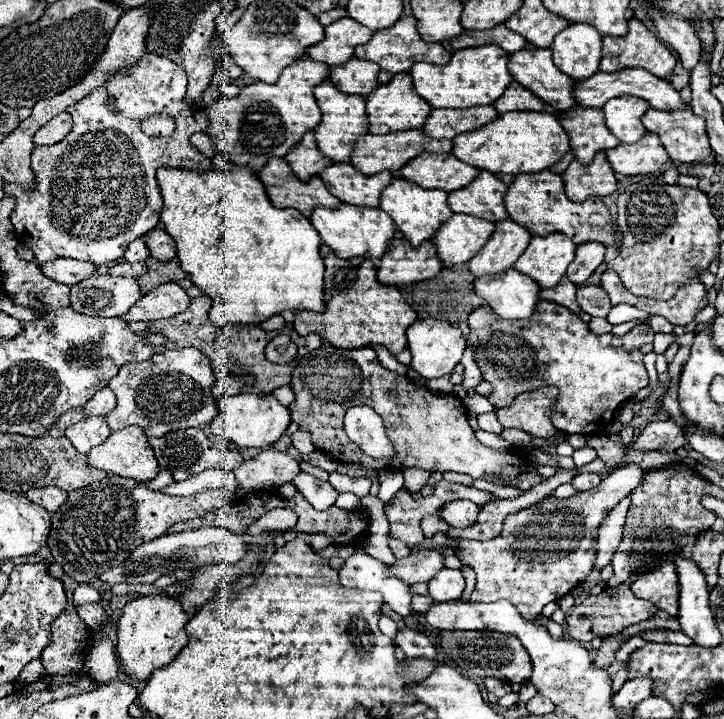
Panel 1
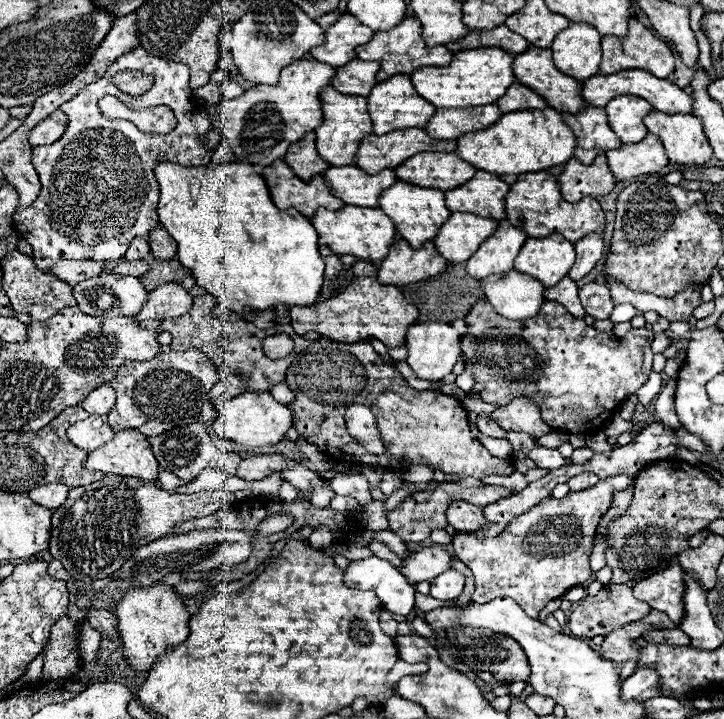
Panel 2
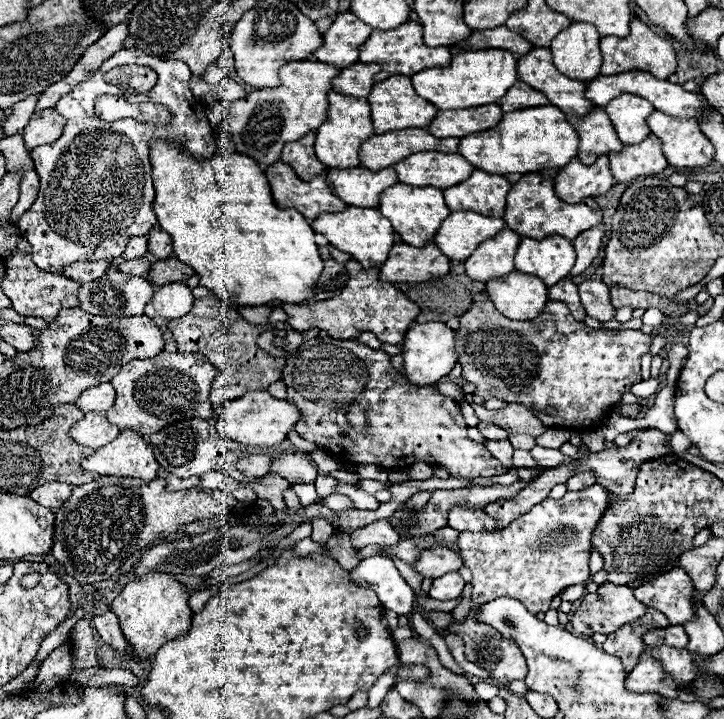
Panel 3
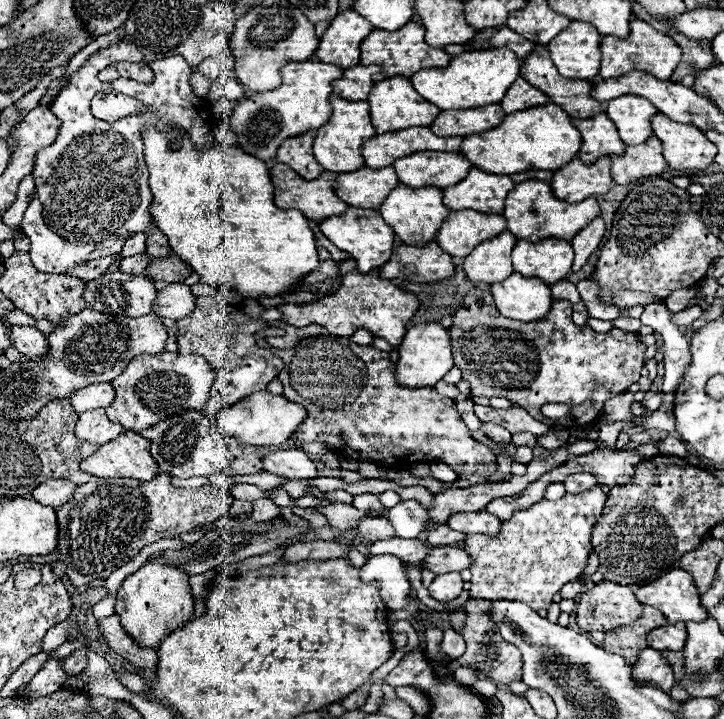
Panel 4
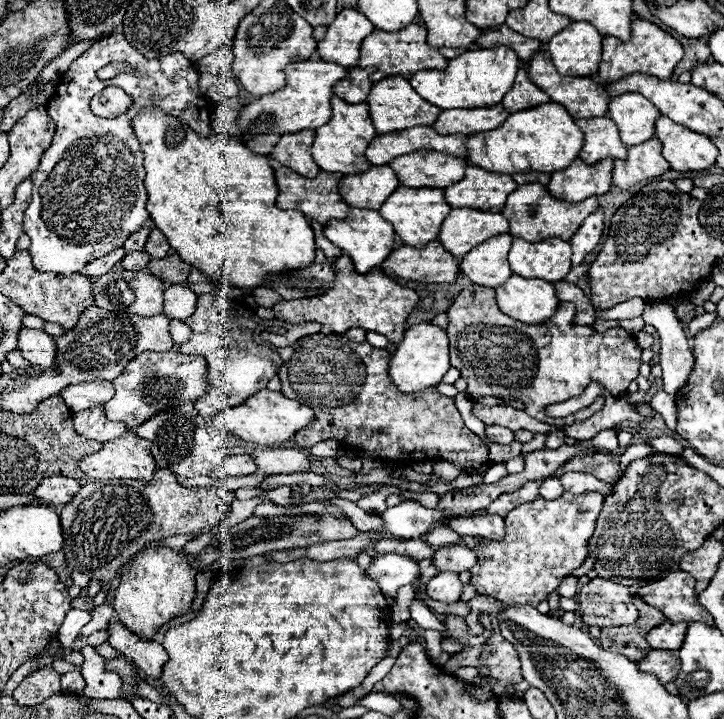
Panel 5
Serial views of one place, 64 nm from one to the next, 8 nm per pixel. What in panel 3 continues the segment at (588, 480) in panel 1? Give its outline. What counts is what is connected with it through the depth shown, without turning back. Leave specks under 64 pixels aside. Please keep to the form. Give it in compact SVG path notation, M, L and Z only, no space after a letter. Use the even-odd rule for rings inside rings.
M580 472L580 474L572 476L566 484L568 484L568 490L578 490L580 492L580 490L596 484L596 476L592 472Z

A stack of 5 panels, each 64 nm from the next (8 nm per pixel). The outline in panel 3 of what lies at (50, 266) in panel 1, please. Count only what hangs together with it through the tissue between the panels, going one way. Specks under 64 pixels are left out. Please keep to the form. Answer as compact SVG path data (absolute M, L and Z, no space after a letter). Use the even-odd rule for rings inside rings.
M96 260L96 262L72 262L72 264L66 264L60 274L64 274L66 278L74 280L74 282L92 282L100 276L104 276L106 268L110 266L108 260Z

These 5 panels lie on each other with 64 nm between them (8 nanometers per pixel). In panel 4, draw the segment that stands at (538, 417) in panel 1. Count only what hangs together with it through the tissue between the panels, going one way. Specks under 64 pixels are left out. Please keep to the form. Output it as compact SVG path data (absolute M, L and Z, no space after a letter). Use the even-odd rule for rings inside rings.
M476 404L474 412L482 422L494 422L494 424L510 430L512 434L530 432L534 436L542 436L550 430L550 426L546 426L546 424L538 422L536 418L532 418L522 406L510 406L506 410L496 410L496 408L490 408L490 406Z

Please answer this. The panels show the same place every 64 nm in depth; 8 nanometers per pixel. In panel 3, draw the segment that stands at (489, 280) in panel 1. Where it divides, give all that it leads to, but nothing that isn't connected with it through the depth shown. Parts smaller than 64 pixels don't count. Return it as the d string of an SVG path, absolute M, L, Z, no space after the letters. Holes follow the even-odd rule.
M510 272L504 278L488 280L486 292L488 292L490 300L494 302L496 310L510 320L532 320L532 318L540 316L540 312L544 310L544 306L548 302L548 286L540 284L540 280L536 280L536 276L524 276L520 272Z

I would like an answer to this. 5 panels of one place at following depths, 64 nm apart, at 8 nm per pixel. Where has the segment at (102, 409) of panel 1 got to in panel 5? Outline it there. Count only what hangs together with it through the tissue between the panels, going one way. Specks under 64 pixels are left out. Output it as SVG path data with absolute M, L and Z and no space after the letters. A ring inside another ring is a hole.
M96 380L96 382L84 382L74 384L62 390L62 398L72 408L72 412L82 412L86 408L94 408L94 404L106 404L114 396L112 382Z

